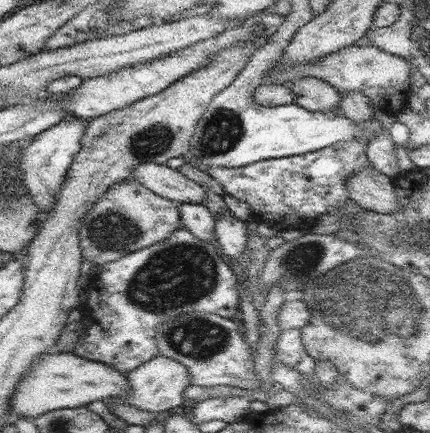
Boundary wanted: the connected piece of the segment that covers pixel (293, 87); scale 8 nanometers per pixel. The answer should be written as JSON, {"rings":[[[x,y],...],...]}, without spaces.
{"rings":[[[302,77],[289,84],[294,103],[310,112],[337,111],[343,96],[327,82],[315,77]]]}

